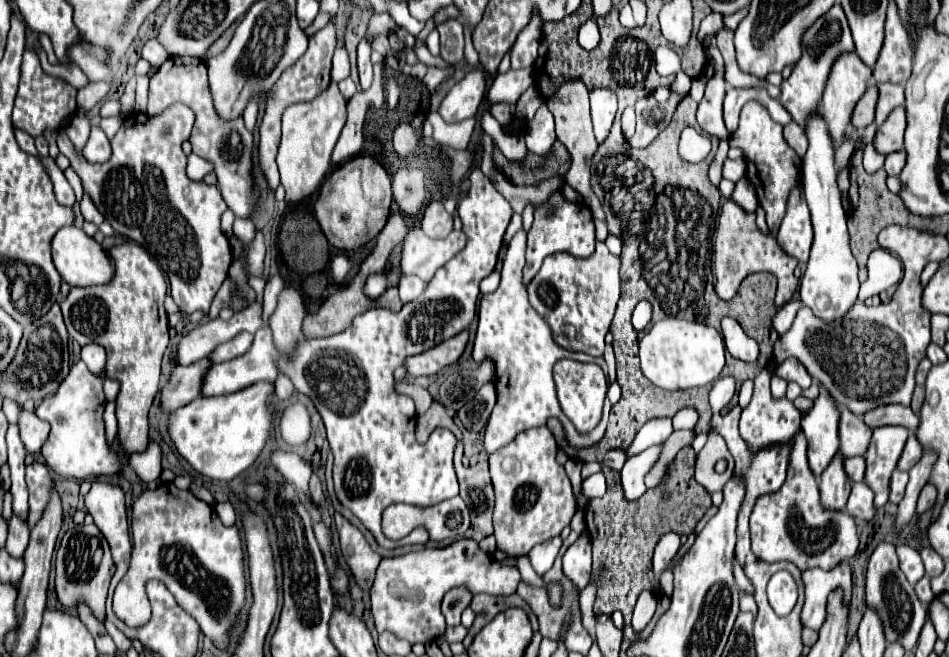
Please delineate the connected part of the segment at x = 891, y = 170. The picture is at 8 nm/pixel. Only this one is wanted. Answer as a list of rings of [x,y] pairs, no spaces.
[[[894,152],[894,154],[888,154],[886,156],[886,164],[884,164],[884,170],[890,174],[890,176],[898,176],[902,172],[902,168],[906,166],[906,152]]]

